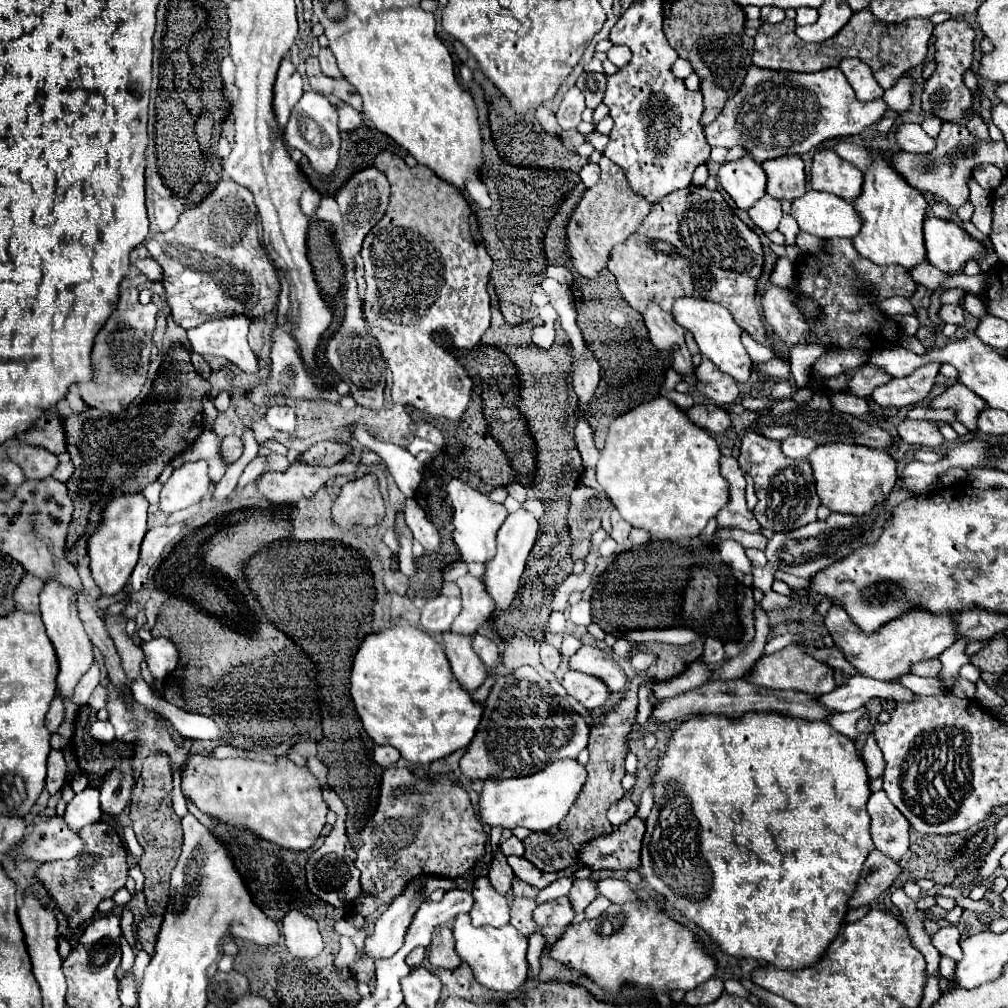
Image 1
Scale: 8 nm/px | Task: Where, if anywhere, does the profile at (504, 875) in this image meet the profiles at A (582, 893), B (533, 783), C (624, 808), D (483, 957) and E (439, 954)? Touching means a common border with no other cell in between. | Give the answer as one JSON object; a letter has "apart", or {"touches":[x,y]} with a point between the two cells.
{"A":"apart","B":{"touches":[497,826]},"C":"apart","D":"apart","E":"apart"}

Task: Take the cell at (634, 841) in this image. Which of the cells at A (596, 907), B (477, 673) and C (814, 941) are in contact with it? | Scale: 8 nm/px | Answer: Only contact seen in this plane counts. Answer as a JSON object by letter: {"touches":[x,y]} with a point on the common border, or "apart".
{"A":"apart","B":"apart","C":{"touches":[641,844]}}

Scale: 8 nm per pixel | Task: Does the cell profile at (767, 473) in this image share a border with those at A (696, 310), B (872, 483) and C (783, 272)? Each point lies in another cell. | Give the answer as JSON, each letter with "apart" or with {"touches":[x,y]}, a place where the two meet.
{"A":"apart","B":{"touches":[814,481]},"C":"apart"}

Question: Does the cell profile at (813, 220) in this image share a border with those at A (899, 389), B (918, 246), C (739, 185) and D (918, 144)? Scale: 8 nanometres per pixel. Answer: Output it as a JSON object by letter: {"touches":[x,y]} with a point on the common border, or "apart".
{"A":"apart","B":{"touches":[859,217]},"C":"apart","D":"apart"}

